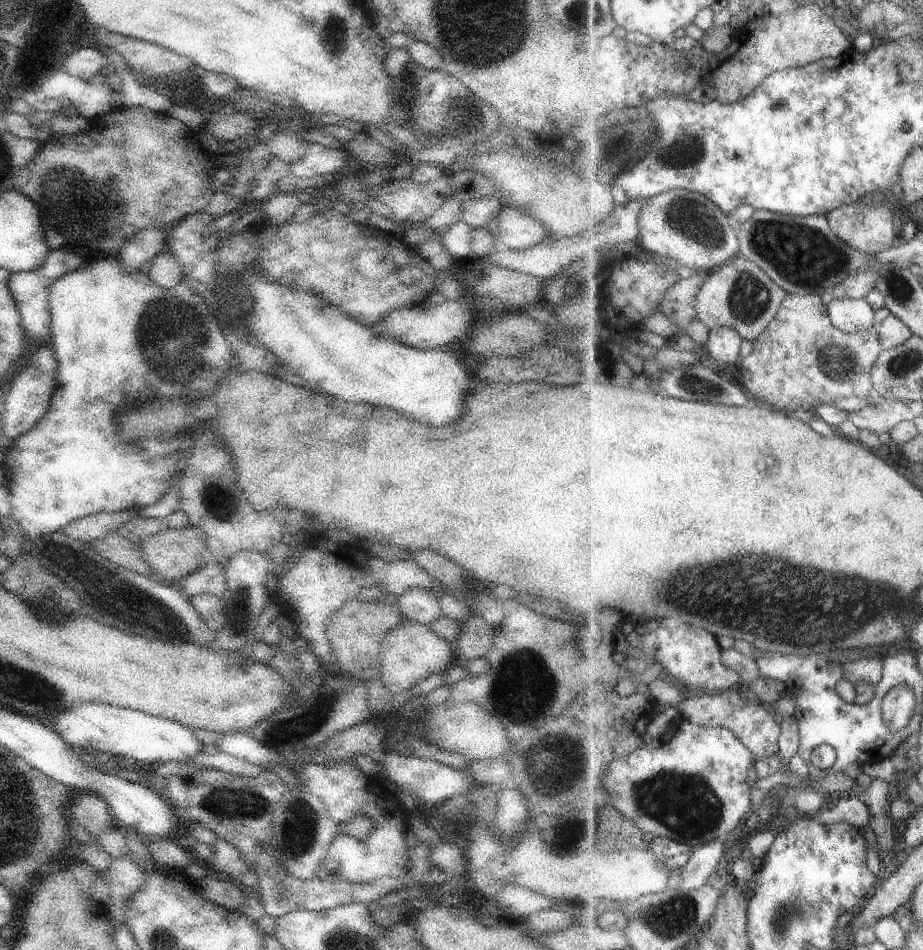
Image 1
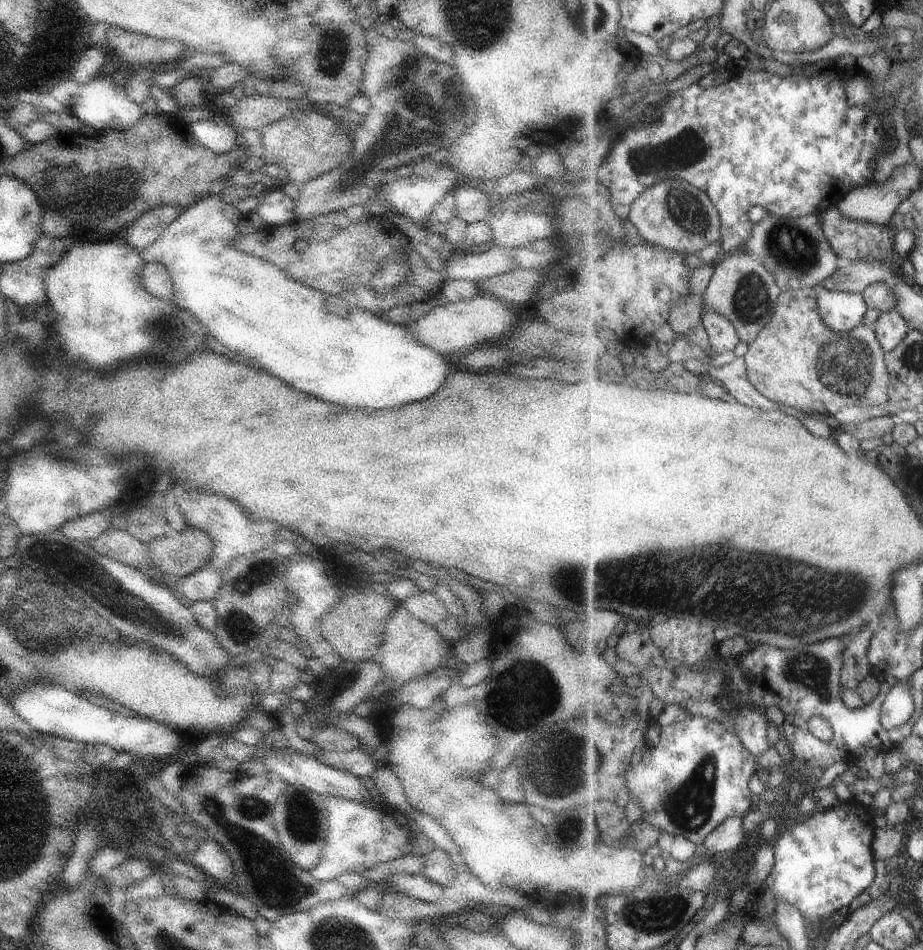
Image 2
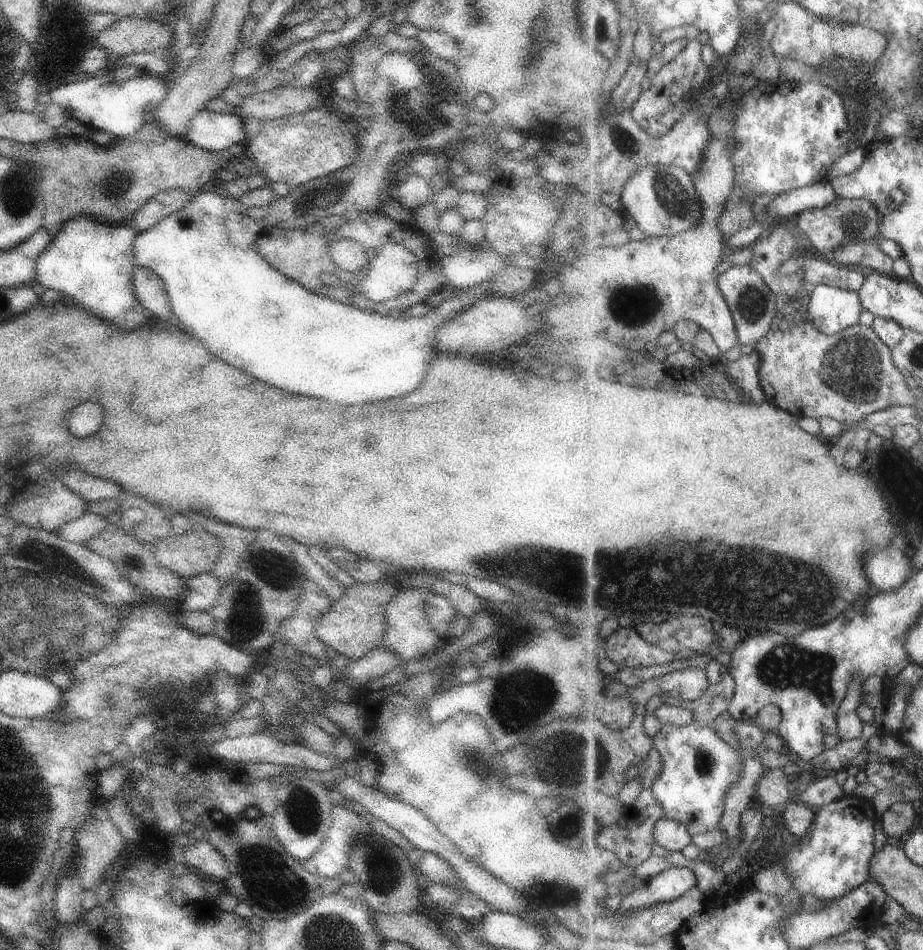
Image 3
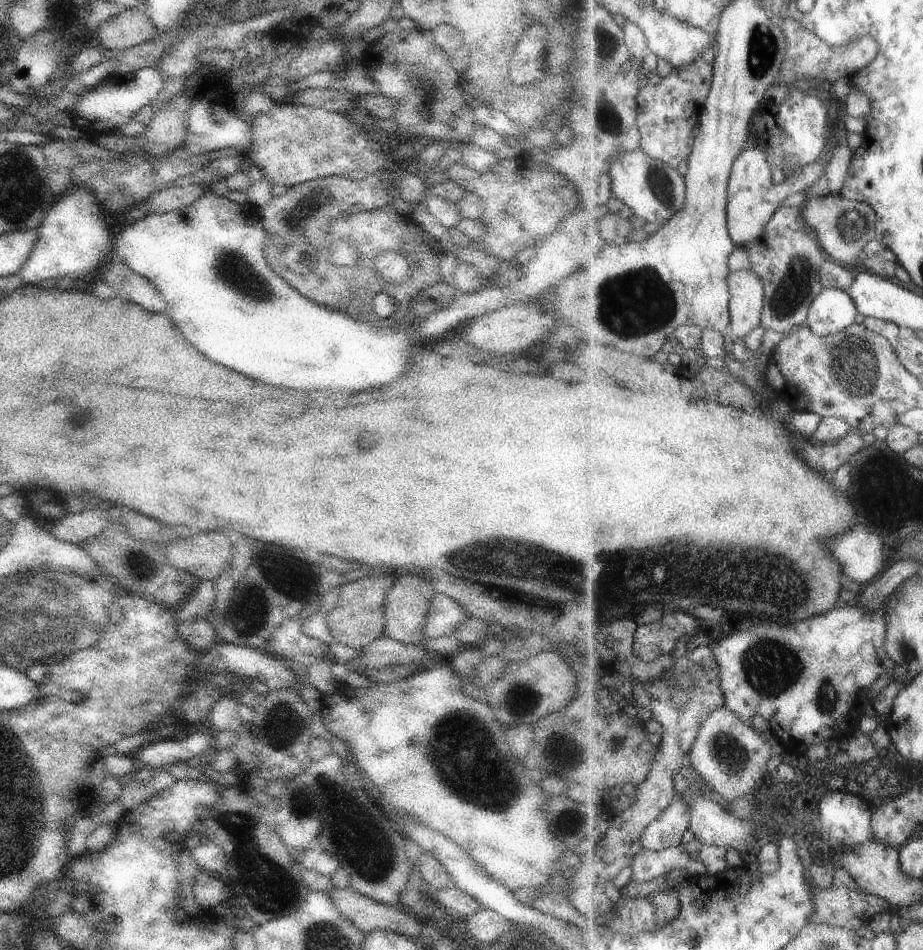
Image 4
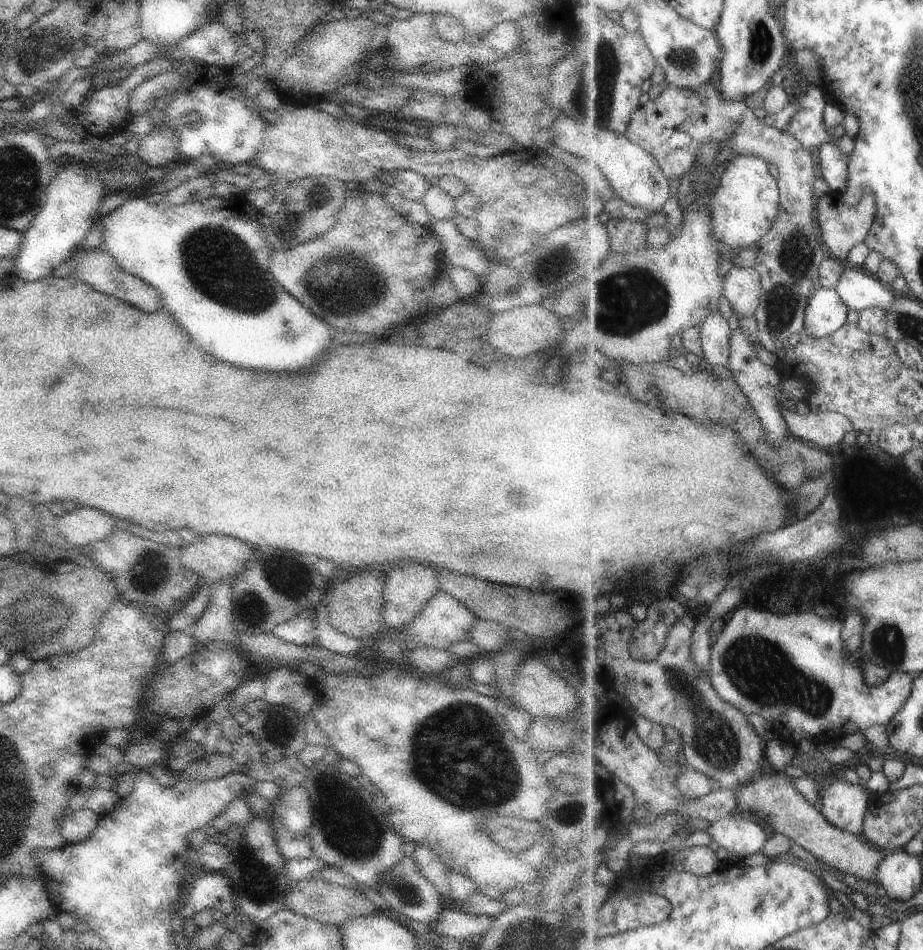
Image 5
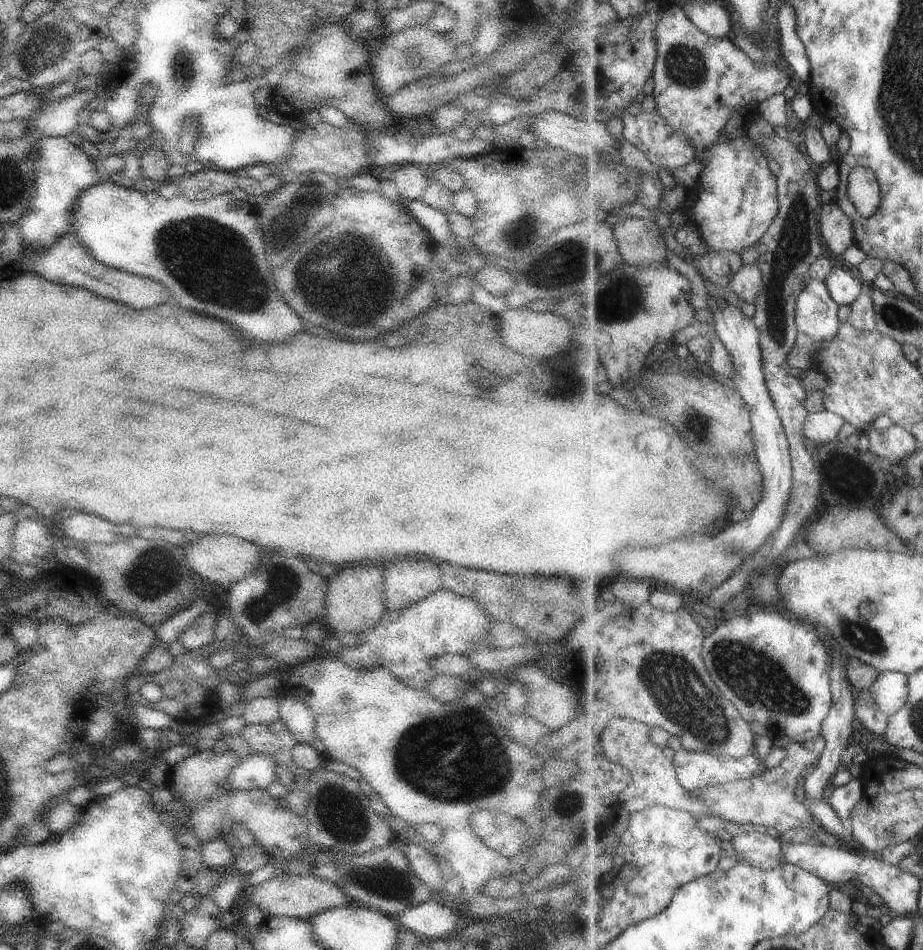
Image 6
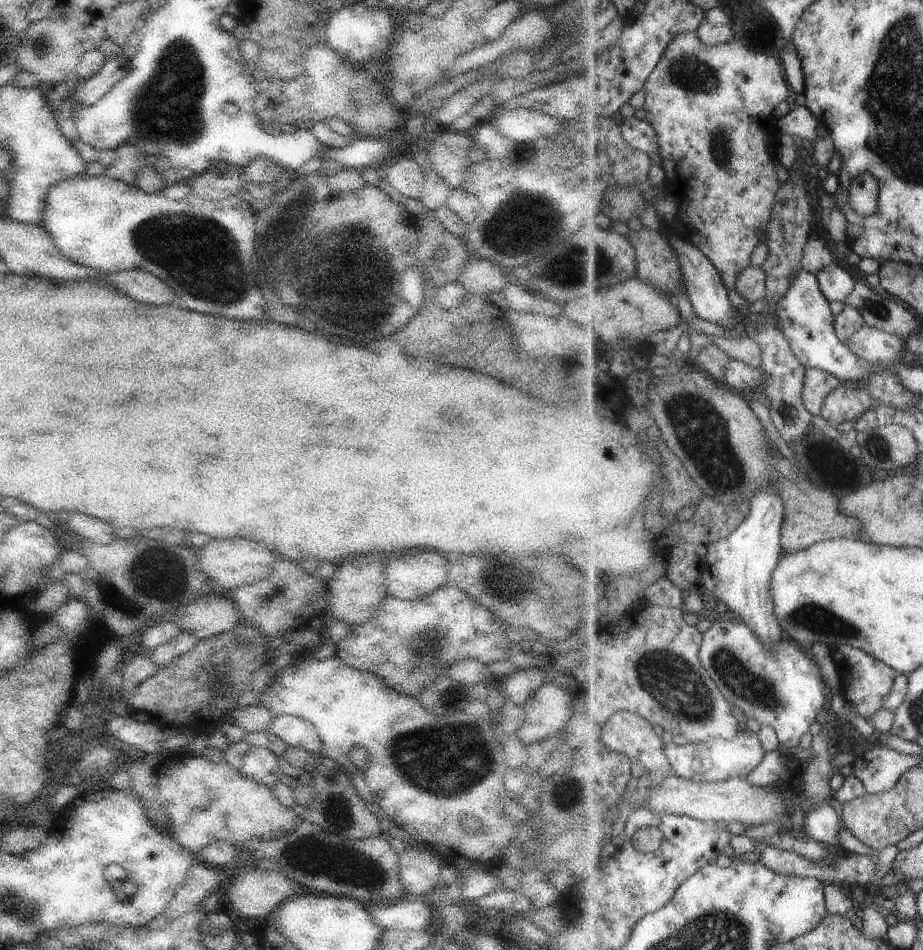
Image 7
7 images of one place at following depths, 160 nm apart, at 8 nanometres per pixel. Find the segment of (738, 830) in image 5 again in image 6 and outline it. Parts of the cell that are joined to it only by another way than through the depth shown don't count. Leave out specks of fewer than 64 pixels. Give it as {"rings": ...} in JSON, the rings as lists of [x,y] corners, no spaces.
{"rings":[[[750,827],[746,834],[728,837],[738,857],[762,869],[774,869],[784,862],[780,837],[773,838],[762,828]]]}

